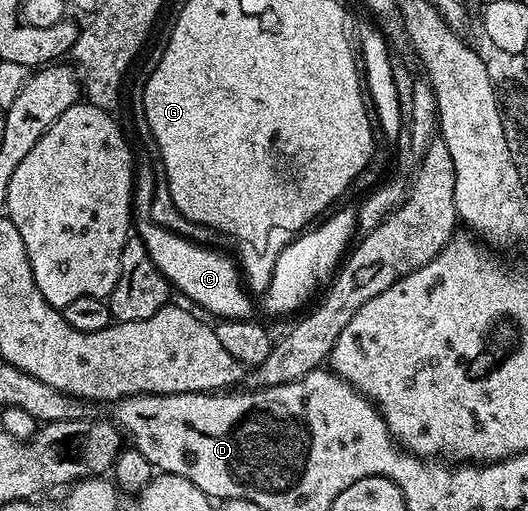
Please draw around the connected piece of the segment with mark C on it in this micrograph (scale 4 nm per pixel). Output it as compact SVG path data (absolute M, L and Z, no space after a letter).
M150 165L139 166L134 176L134 197L132 200L132 215L136 223L136 235L144 241L144 245L148 249L148 253L152 257L152 261L156 263L156 269L160 269L160 273L164 273L164 277L170 283L171 288L175 292L178 291L182 295L187 295L191 299L189 302L193 304L195 308L203 307L207 311L207 316L215 315L215 320L221 321L223 319L249 319L256 311L256 303L252 298L251 292L243 284L243 280L240 278L239 268L236 266L235 260L229 255L217 255L214 249L209 246L203 246L200 243L194 243L190 239L186 239L184 236L177 235L174 232L170 232L166 228L161 228L160 225L154 224L149 217L149 210L152 204L152 195L154 187L154 173Z

